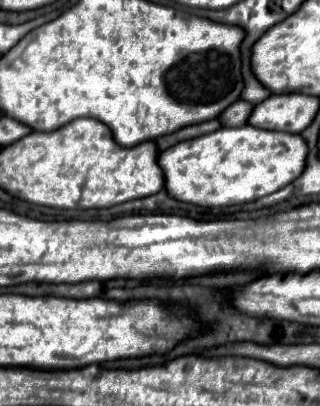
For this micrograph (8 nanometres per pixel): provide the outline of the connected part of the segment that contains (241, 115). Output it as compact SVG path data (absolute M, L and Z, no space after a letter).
M238 100L238 102L230 104L230 106L218 116L218 120L220 120L222 126L244 126L244 124L248 122L248 116L250 116L252 108L254 108L252 104L244 102L244 100Z

